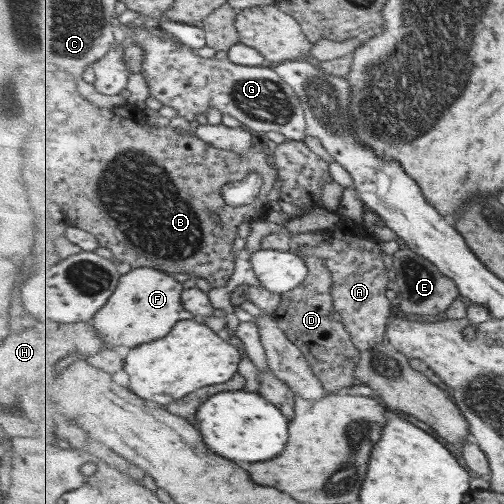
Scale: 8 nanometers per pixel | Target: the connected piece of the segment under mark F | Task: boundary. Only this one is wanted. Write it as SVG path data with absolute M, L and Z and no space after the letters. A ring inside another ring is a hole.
M149 267L132 268L121 275L119 286L107 304L93 318L101 338L105 338L105 348L139 348L139 344L165 338L179 321L195 318L193 312L183 304L183 284L167 272Z

